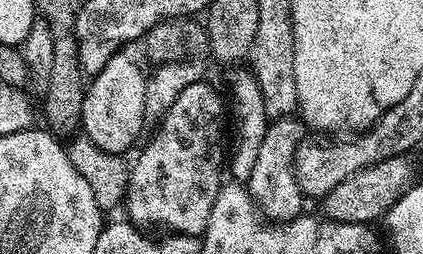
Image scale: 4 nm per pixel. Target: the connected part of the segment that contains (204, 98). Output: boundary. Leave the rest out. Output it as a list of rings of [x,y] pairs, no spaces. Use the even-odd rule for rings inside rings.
[[[201,80],[188,85],[176,97],[172,107],[165,114],[149,136],[150,141],[141,149],[134,163],[131,162],[129,181],[126,184],[124,208],[127,218],[135,226],[154,227],[157,223],[162,228],[175,234],[201,236],[206,230],[207,219],[212,205],[223,184],[222,179],[222,119],[224,117],[224,101],[221,95],[208,81]]]

